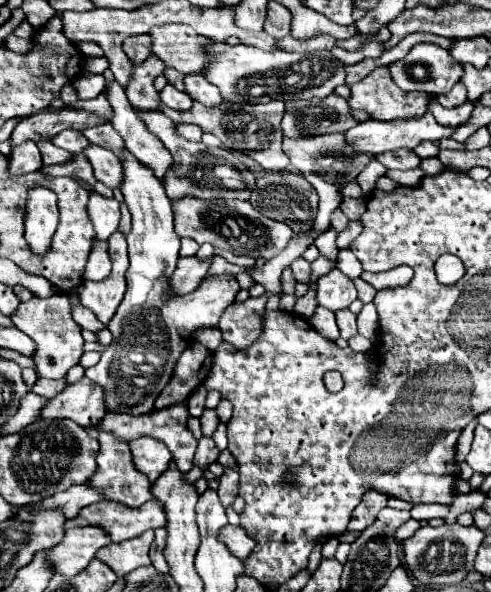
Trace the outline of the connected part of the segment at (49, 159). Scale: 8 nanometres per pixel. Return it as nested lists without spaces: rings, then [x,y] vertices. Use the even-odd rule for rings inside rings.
[[[51,141],[45,143],[37,143],[41,155],[43,155],[43,165],[57,165],[57,163],[65,163],[71,159],[71,153],[65,151],[65,149],[59,149],[55,147]]]

